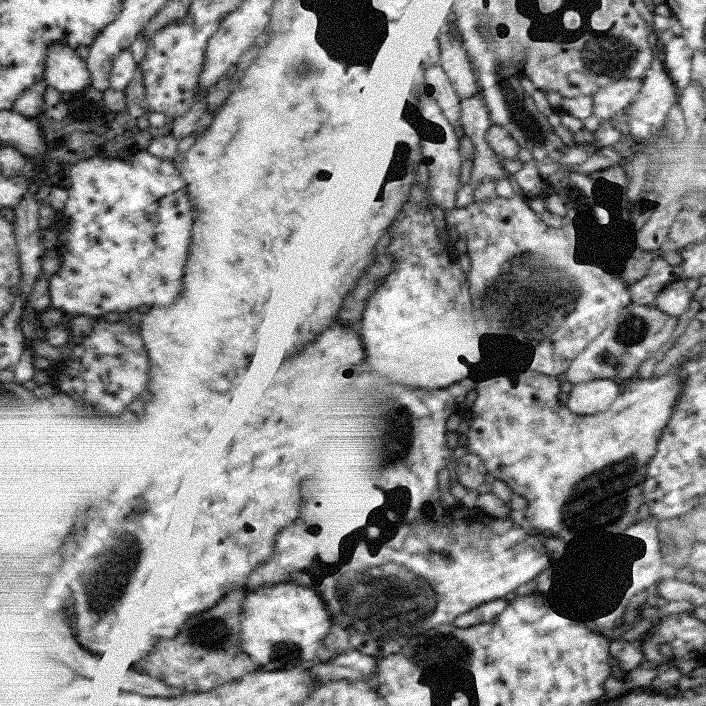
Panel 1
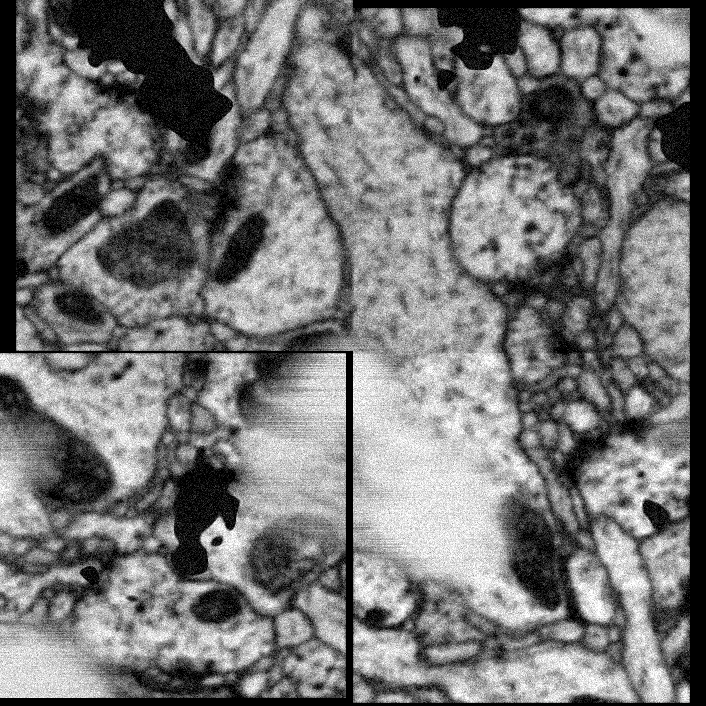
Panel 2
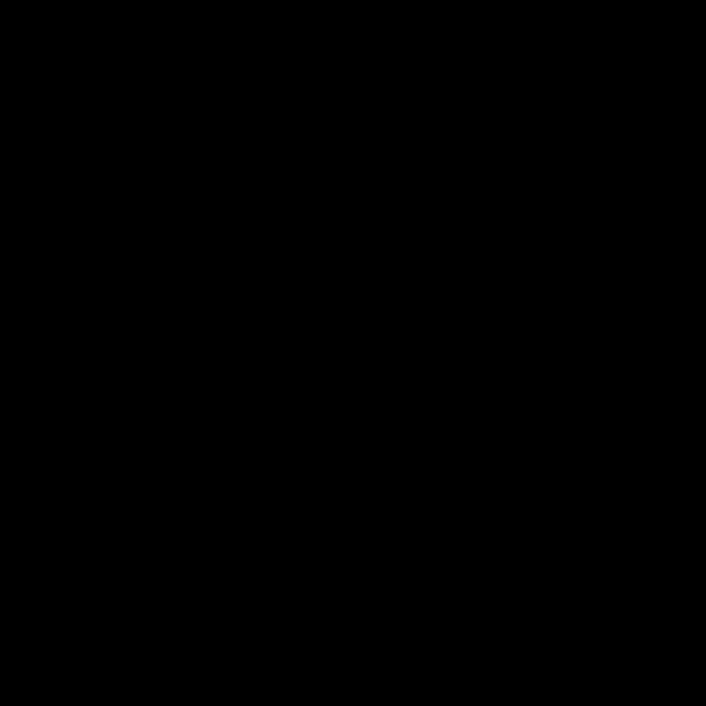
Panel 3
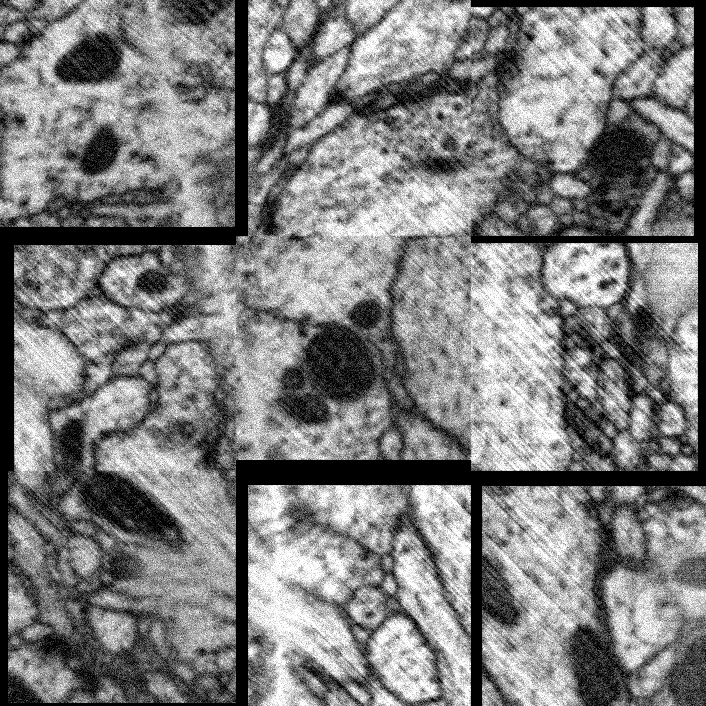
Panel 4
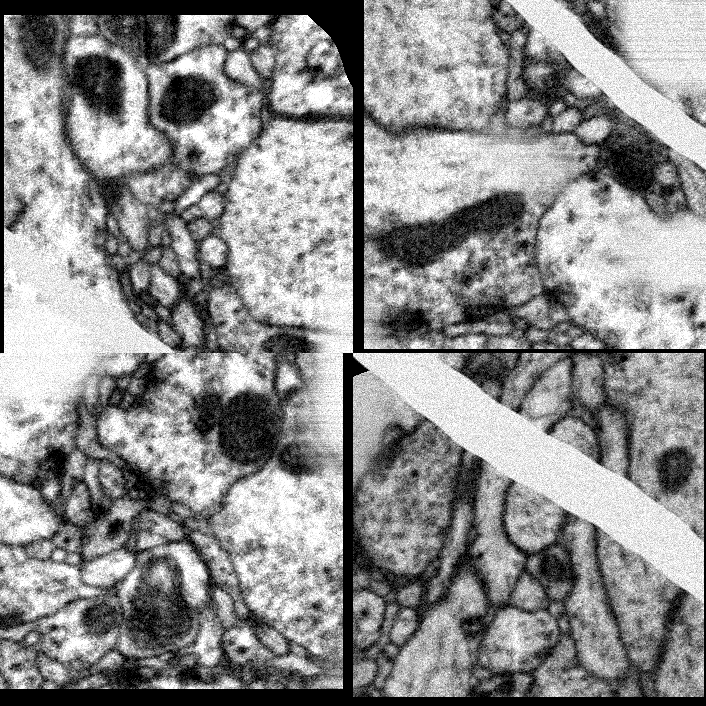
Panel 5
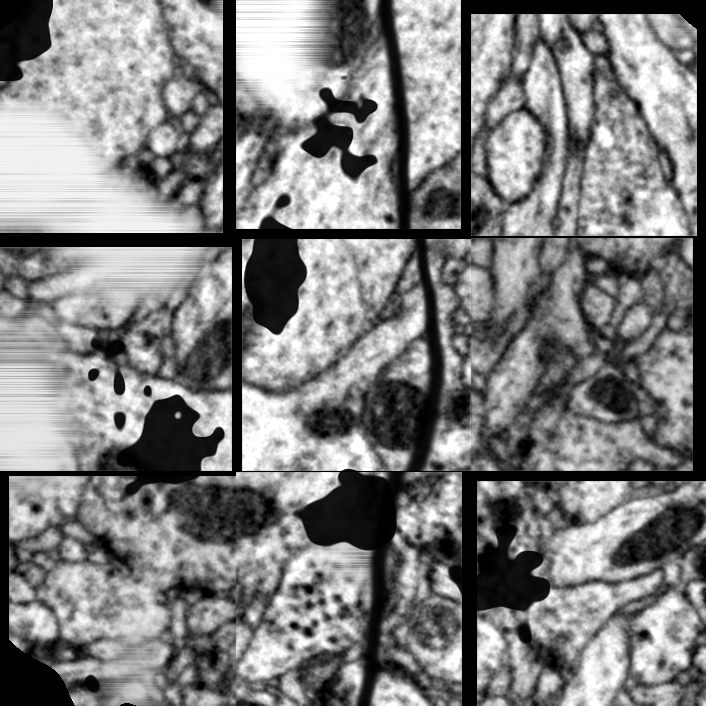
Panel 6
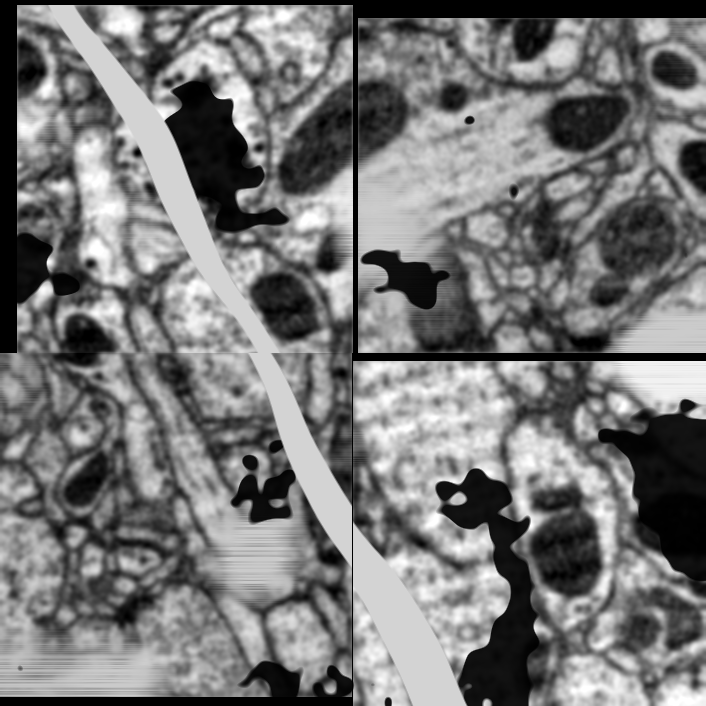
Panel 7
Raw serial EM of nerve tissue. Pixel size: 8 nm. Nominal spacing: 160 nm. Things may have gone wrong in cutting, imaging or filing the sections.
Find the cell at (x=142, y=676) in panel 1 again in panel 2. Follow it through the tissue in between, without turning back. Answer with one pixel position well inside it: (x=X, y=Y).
(x=433, y=654)

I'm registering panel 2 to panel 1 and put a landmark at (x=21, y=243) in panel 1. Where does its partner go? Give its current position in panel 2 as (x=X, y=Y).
(x=611, y=241)

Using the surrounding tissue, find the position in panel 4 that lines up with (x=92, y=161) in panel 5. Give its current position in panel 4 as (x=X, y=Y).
(x=609, y=557)

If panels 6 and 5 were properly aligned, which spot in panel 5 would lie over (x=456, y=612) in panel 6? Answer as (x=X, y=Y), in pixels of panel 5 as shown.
(x=80, y=601)

